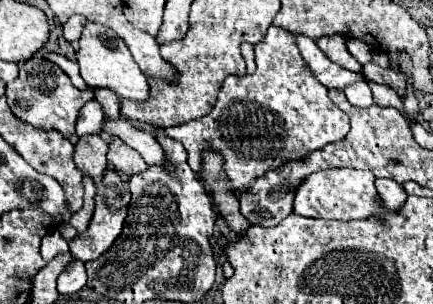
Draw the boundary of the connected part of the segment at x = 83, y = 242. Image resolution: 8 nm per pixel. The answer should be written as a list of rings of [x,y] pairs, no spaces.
[[[107,170],[105,176],[97,182],[97,196],[95,196],[95,214],[89,222],[89,228],[81,234],[77,234],[73,240],[69,240],[69,250],[73,252],[73,256],[81,262],[87,260],[95,260],[99,258],[107,248],[111,248],[111,244],[115,242],[115,238],[121,234],[125,218],[127,218],[127,208],[129,208],[129,188],[127,184],[119,178],[119,174],[115,170]]]

